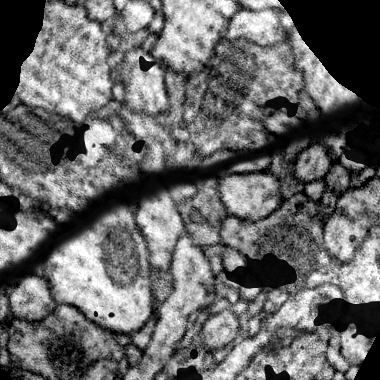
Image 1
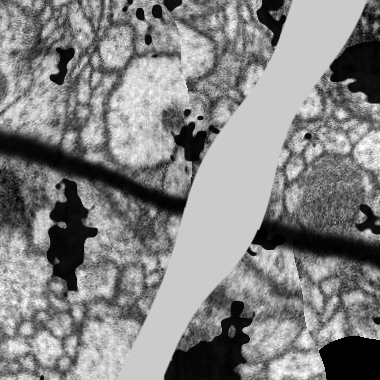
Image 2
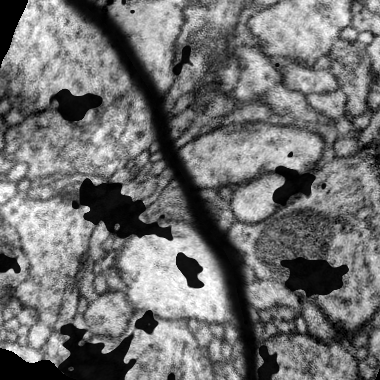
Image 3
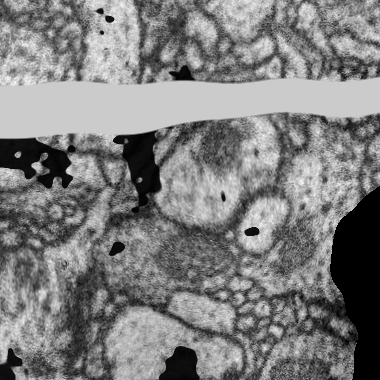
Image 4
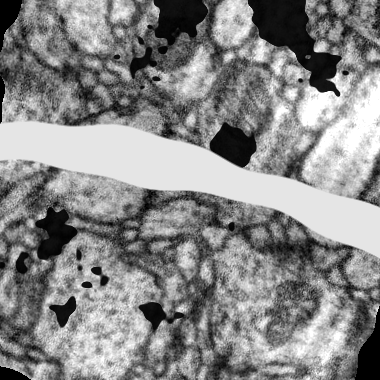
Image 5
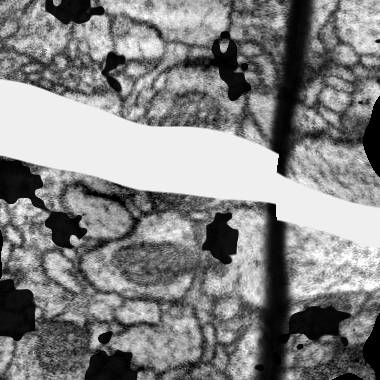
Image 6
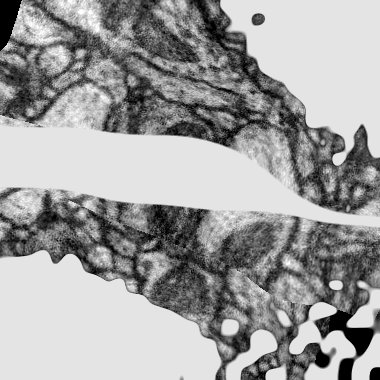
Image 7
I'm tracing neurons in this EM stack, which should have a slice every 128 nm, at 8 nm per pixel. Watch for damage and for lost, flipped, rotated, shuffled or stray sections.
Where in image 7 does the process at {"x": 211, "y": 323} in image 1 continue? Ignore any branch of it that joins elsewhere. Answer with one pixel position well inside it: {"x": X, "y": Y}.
{"x": 75, "y": 118}

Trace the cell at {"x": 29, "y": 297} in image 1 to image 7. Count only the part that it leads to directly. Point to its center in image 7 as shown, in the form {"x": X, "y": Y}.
{"x": 55, "y": 61}

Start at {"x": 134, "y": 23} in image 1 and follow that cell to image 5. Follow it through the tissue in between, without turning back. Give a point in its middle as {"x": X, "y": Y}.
{"x": 1, "y": 298}

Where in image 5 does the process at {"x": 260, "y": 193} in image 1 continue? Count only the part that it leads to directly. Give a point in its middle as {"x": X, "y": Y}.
{"x": 232, "y": 21}

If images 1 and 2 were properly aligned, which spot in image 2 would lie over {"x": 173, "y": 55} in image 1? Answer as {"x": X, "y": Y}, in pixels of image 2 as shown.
{"x": 106, "y": 340}

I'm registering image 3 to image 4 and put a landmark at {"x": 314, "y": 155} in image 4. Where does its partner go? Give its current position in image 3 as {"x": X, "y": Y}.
{"x": 358, "y": 163}

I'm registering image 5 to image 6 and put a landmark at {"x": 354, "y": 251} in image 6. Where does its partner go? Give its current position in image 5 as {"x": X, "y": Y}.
{"x": 88, "y": 313}

